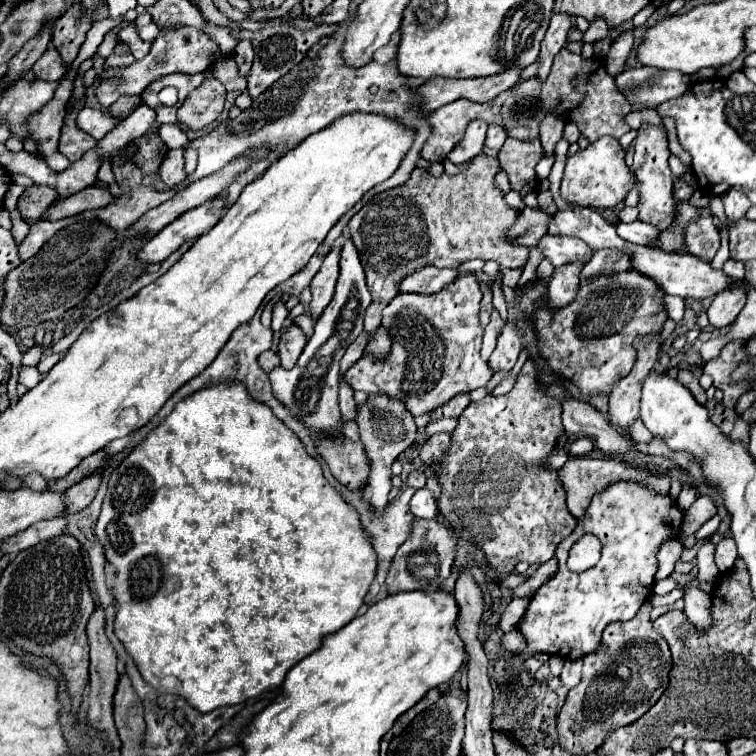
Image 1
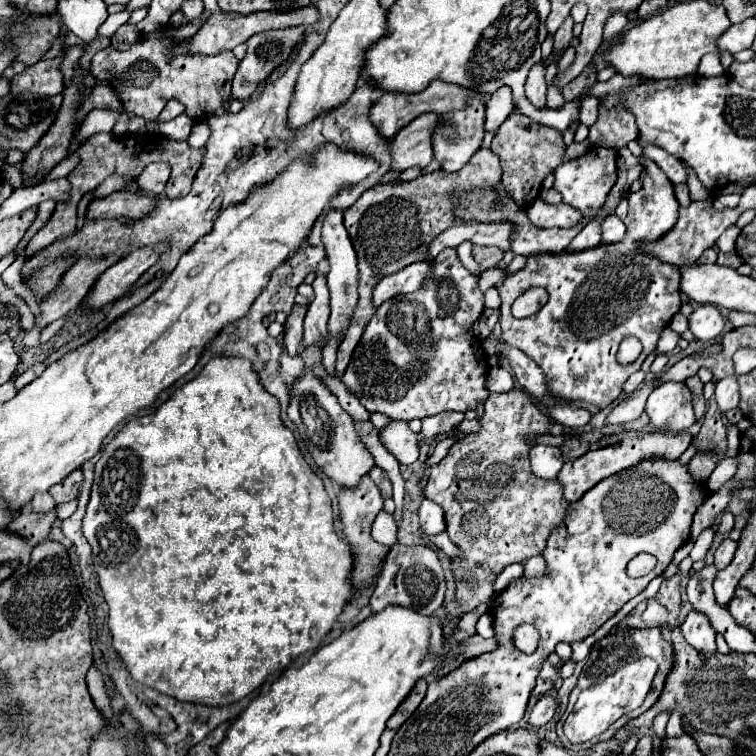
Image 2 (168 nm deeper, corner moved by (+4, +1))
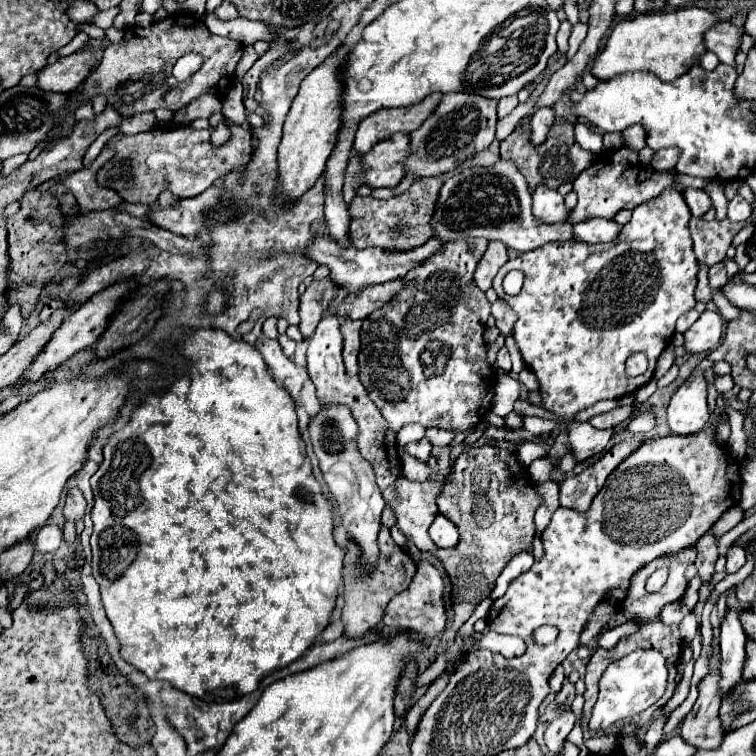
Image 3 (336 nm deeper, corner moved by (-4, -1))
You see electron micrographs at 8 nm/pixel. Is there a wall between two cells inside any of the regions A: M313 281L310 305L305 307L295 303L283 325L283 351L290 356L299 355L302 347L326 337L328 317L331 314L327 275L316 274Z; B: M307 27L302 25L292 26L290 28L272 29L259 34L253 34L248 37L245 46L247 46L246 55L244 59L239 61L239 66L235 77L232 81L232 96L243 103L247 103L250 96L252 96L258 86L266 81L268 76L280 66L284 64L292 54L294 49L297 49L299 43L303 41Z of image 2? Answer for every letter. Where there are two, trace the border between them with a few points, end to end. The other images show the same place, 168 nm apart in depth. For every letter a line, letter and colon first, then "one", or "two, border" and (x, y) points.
A: two, border (307, 307), (302, 322), (302, 340), (300, 342), (302, 346)
B: one

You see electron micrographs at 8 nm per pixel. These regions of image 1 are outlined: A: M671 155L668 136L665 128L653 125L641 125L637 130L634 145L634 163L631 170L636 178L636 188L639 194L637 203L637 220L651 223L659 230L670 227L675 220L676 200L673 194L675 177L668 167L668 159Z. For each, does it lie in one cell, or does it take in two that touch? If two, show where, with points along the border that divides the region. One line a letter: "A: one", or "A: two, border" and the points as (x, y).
A: one

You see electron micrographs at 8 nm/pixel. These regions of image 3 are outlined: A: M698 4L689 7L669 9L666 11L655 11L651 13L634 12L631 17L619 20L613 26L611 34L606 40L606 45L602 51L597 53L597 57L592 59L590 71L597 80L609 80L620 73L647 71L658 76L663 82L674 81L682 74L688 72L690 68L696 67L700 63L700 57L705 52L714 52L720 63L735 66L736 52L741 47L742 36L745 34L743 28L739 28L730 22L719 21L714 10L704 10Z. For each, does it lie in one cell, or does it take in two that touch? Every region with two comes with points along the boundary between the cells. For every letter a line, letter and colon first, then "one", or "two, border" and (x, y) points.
A: two, border (718, 21), (702, 36), (703, 45), (707, 50)

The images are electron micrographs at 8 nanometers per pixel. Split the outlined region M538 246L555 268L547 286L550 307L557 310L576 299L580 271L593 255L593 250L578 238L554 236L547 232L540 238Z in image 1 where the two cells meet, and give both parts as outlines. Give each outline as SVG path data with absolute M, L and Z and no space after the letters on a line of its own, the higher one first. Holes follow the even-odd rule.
M546 232L538 244L542 255L555 267L565 263L589 260L593 255L592 248L584 241L570 236L554 236Z
M587 260L565 263L564 266L555 267L552 278L548 282L549 304L553 310L560 309L573 299L576 299L580 283L580 271Z

